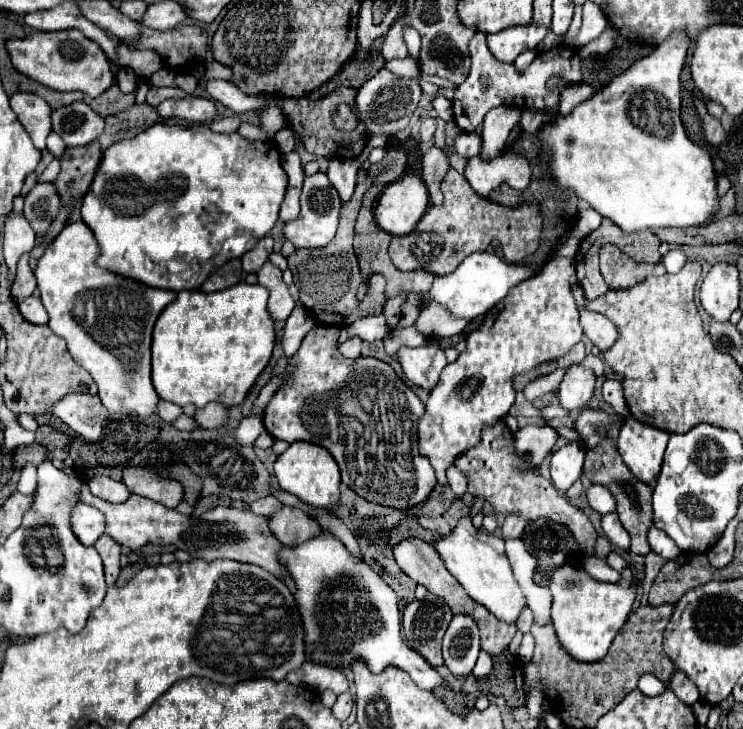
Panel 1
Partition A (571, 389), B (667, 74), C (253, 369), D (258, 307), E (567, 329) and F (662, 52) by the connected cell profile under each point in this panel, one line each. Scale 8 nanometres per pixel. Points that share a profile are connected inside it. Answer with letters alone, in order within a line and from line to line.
A
B F
C D
E

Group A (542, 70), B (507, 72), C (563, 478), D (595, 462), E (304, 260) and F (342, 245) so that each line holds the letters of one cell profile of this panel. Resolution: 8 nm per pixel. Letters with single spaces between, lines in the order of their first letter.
A B
C
D
E F

